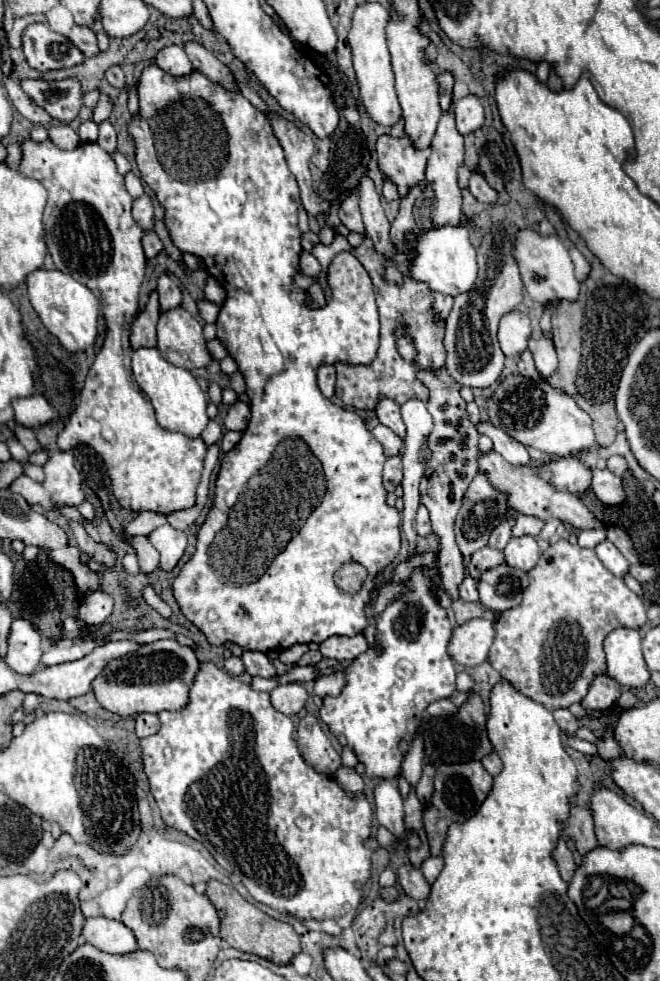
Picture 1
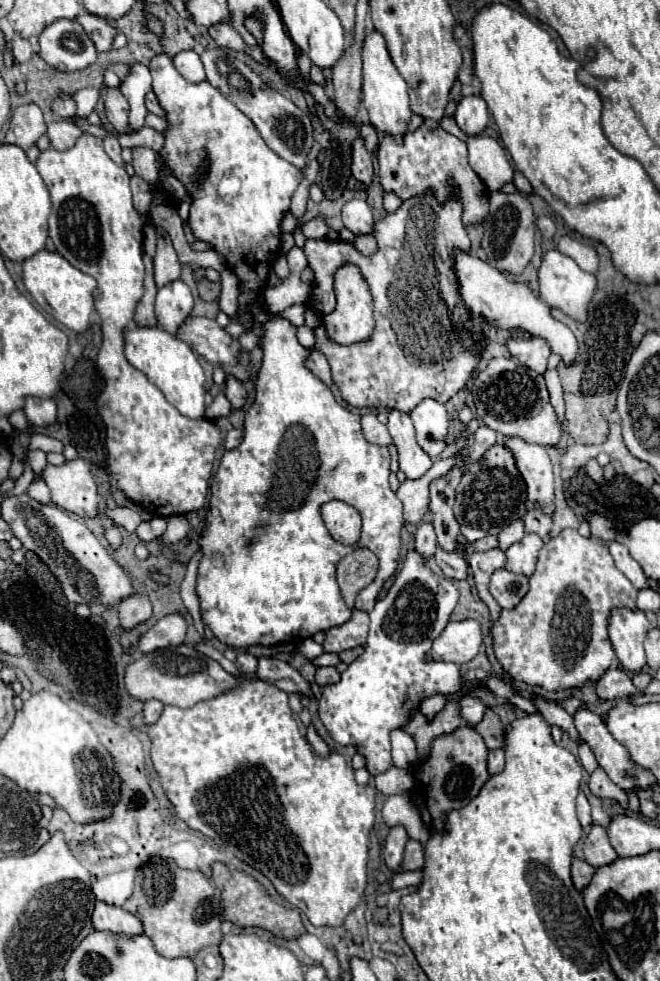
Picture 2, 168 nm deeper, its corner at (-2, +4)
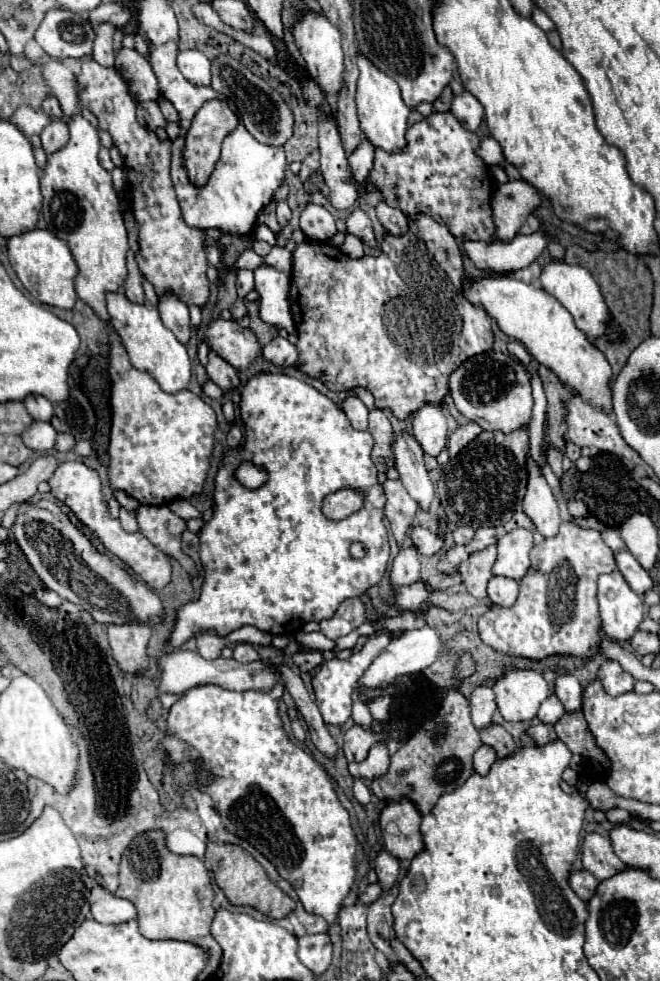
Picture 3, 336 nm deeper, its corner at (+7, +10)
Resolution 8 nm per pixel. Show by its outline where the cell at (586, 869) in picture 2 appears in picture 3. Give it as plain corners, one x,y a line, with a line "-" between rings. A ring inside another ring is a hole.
571,870
571,876
569,876
569,886
575,890
575,894
581,898
581,900
589,900
591,894
595,894
595,886
599,884
599,880
587,872
587,870

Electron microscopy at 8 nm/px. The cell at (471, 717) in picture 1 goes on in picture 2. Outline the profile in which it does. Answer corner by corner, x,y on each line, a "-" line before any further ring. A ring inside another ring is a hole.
492,708
486,710
486,716
484,716
484,720
476,726
476,730
478,730
478,734
484,738
484,742
486,742
486,746
488,746
490,750
494,750
494,748
504,748
504,744
506,744
506,740
504,740
506,730
504,730
504,724
500,722
498,714
496,714

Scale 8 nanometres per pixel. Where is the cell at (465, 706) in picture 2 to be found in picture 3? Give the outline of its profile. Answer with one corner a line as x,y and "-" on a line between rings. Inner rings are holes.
479,686
469,694
469,708
471,708
471,718
475,728
487,728
493,720
493,712
495,712
495,696
493,690
487,686

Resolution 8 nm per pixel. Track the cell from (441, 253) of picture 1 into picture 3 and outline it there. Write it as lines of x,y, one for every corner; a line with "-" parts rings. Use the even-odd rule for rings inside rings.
483,276
467,278
463,282
465,298
481,306
505,332
511,340
519,340
525,348
545,366
549,366
571,390
575,390
583,400
603,406
605,412
611,412
611,366
595,350
587,336
573,324
571,314
543,288
511,278
511,276

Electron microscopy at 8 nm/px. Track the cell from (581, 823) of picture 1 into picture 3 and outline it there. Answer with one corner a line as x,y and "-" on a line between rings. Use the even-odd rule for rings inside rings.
591,832
585,836
583,840
583,868
589,870
597,880
603,880
603,878
609,878
611,874
623,870
623,862
615,856
613,848
611,848
611,842
607,836
599,834
599,832

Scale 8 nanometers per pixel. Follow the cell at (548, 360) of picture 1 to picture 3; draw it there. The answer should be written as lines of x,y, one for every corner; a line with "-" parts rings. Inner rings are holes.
547,444
545,446
545,456
547,456
547,462
549,462
549,466
553,468
553,472
555,472
555,476
557,478
561,478
561,474
563,474
563,470
561,470
561,458
563,458
563,454
555,448
555,446
551,446
551,444

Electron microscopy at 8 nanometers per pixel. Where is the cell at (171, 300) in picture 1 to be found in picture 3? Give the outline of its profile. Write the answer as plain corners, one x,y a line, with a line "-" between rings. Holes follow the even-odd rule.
165,292
157,296
157,310
161,316
161,322
179,338
179,342
187,344
189,334
191,334
191,322
189,322
189,312
187,304
173,292

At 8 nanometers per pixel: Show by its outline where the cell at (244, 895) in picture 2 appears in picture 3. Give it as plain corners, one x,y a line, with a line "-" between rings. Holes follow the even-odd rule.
207,844
205,860
211,862
211,872
215,876
215,882
233,906
251,906
251,908
255,908
255,910
259,910
265,916
275,918
275,920
285,918
287,914
293,912
295,902
287,894
283,894
267,878
263,866
257,864
253,860
253,856
247,854
241,846
235,846
235,844

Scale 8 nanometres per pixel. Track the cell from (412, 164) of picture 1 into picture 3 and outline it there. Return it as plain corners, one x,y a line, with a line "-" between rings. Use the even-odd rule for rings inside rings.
433,112
431,116
423,118
421,122
413,124
407,130
407,146
401,152
389,154
381,148
375,148
375,164
369,174
369,182
383,194
383,200
405,214
423,212
437,222
445,224
457,240
479,240
489,242
493,234
493,220
491,220
491,208
489,198
493,192
493,176
487,170
487,166
481,162
481,158
475,154
475,148
479,146
479,136
475,132
463,130
463,126
457,122
457,118
451,112

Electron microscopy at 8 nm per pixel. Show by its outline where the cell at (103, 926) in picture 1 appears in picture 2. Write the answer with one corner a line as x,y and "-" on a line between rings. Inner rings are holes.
96,902
92,924
96,930
108,930
108,932
126,934
126,936
134,936
142,932
142,922
134,914
104,902

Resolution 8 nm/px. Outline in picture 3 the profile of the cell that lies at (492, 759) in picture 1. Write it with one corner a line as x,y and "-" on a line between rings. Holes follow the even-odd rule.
481,746
477,752
475,752
475,756
473,756
473,766
475,766
475,772
477,774
487,774
489,772
489,768
491,768
491,764
497,760
497,754
495,754
495,750
491,750
491,746

